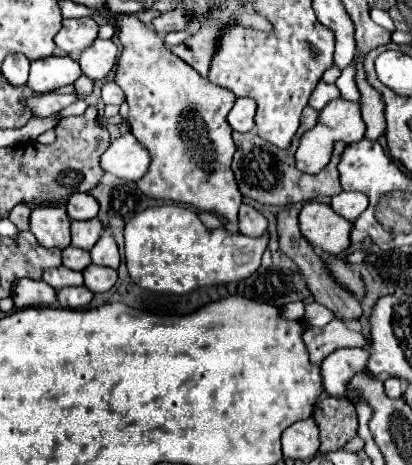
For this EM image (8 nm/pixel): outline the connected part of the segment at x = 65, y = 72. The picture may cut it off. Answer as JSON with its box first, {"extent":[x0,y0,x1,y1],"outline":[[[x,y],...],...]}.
{"extent":[28,56,82,94],"outline":[[[50,56],[50,58],[42,58],[42,60],[32,62],[28,86],[36,94],[46,94],[46,92],[54,92],[66,84],[76,82],[80,74],[82,72],[78,68],[78,62],[72,60],[70,56],[64,56],[64,58]]]}

